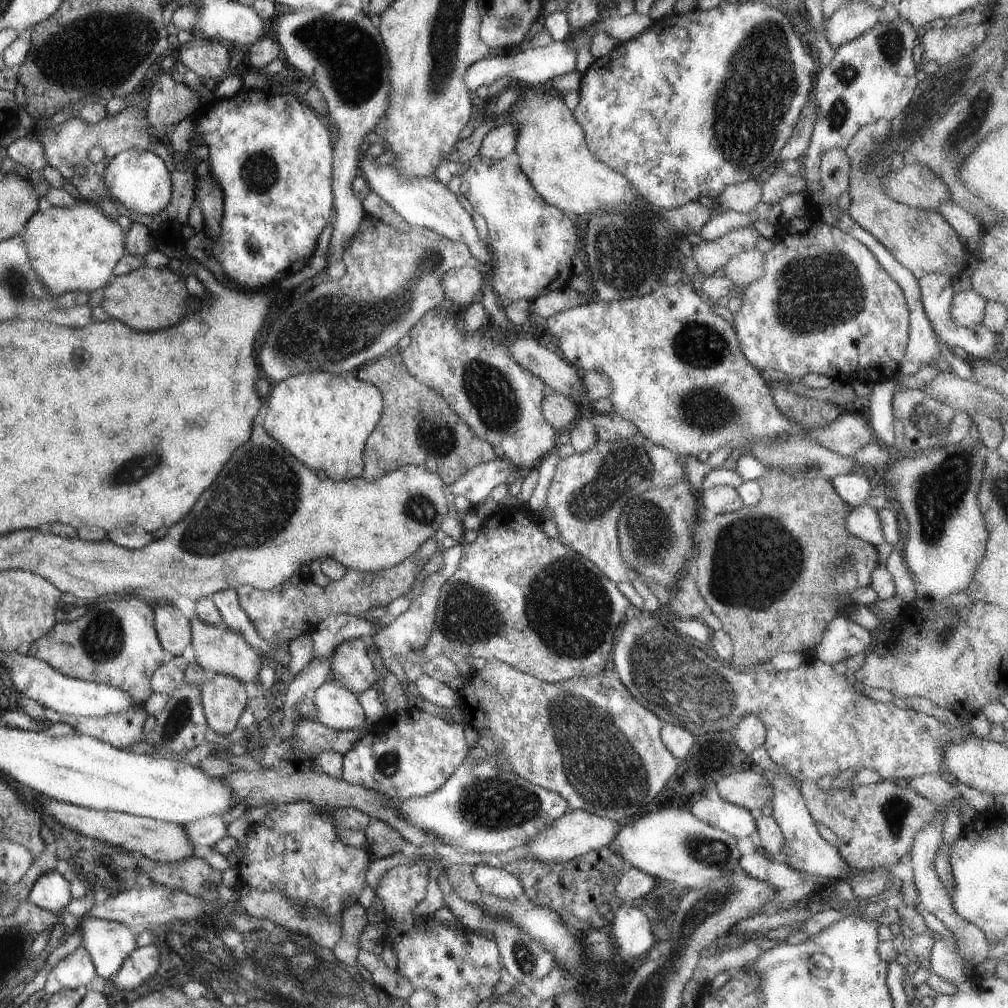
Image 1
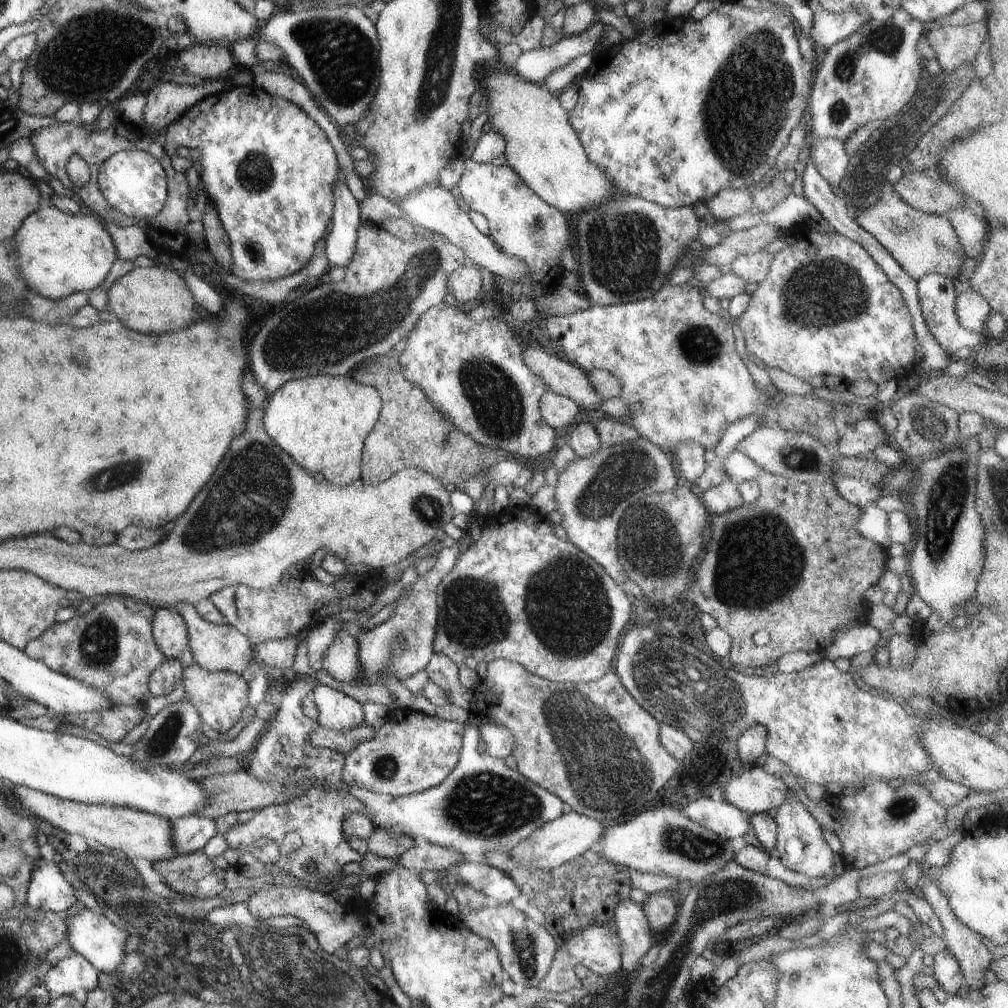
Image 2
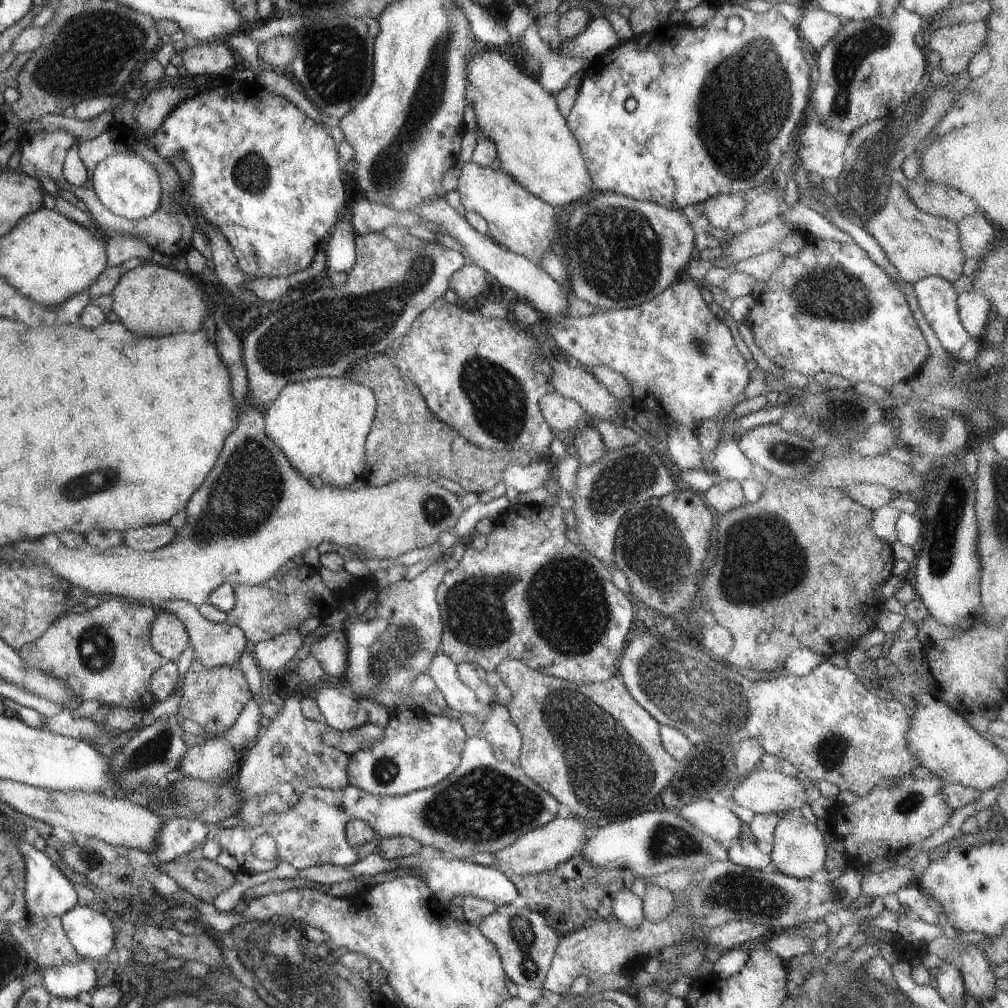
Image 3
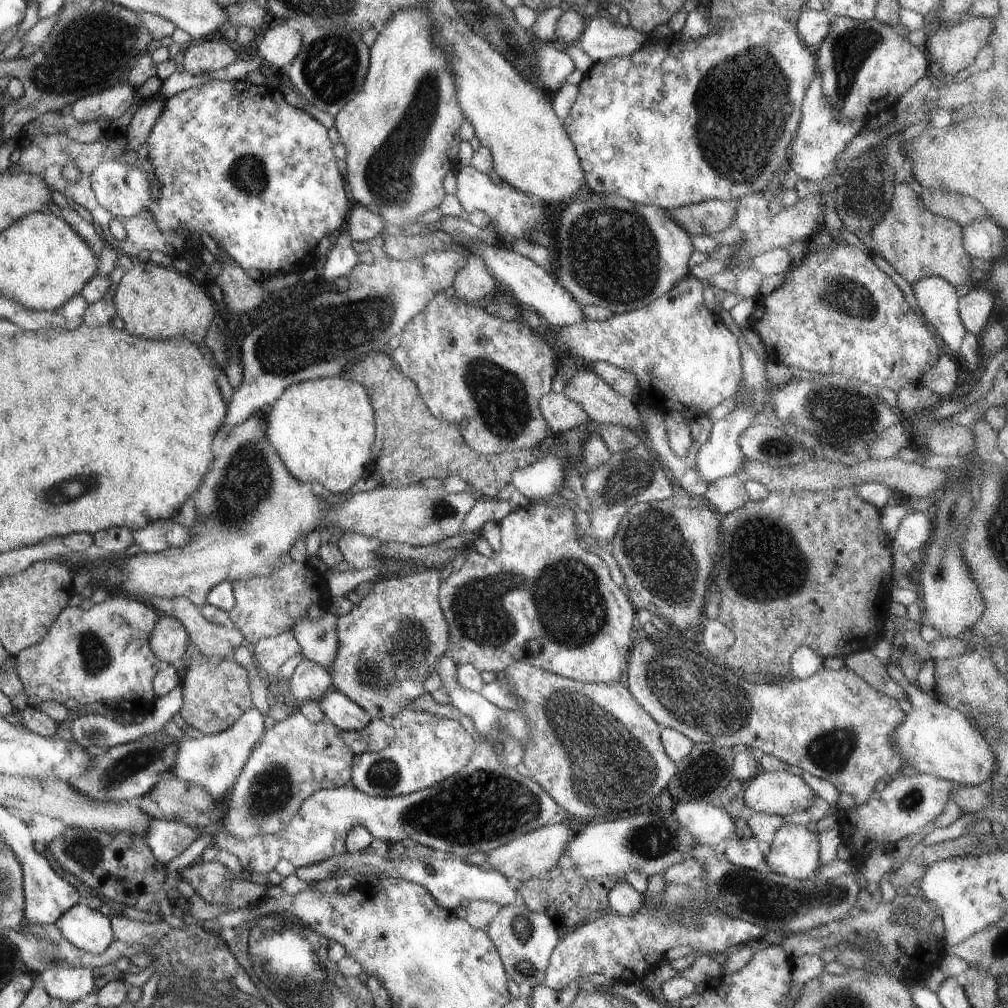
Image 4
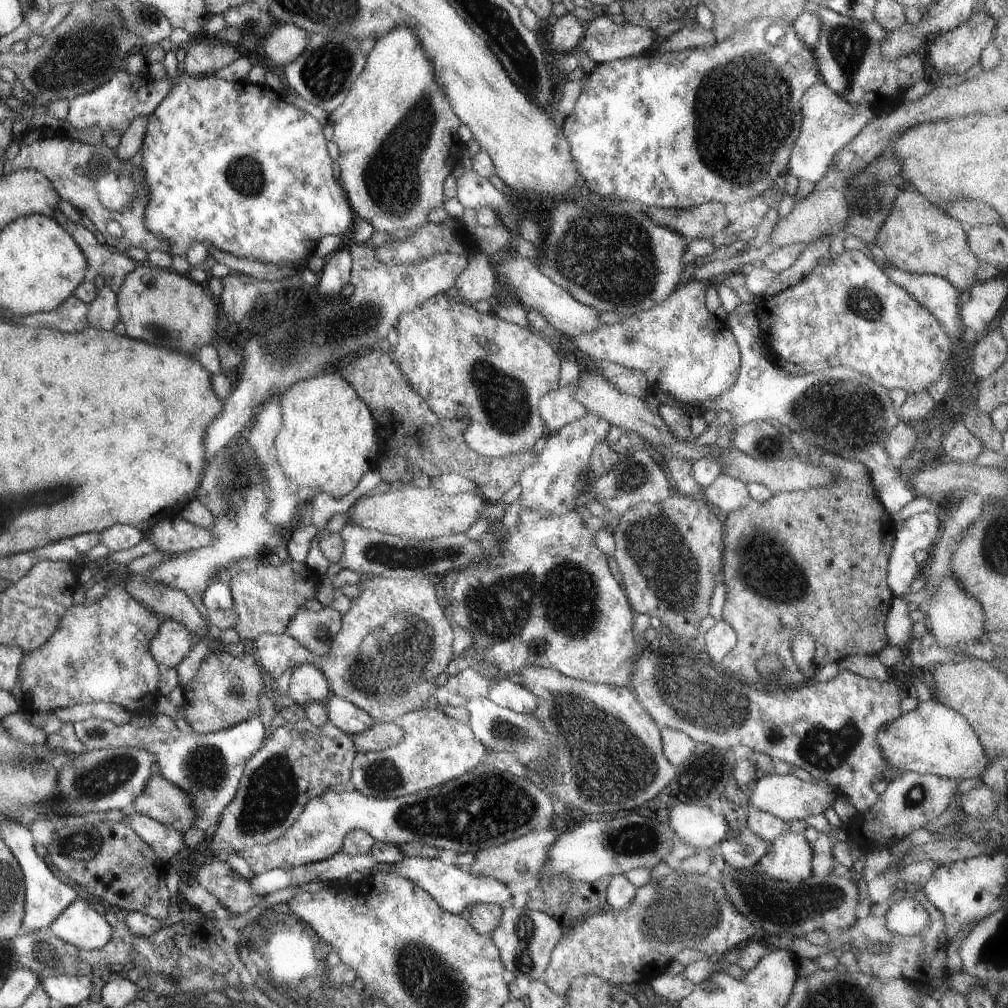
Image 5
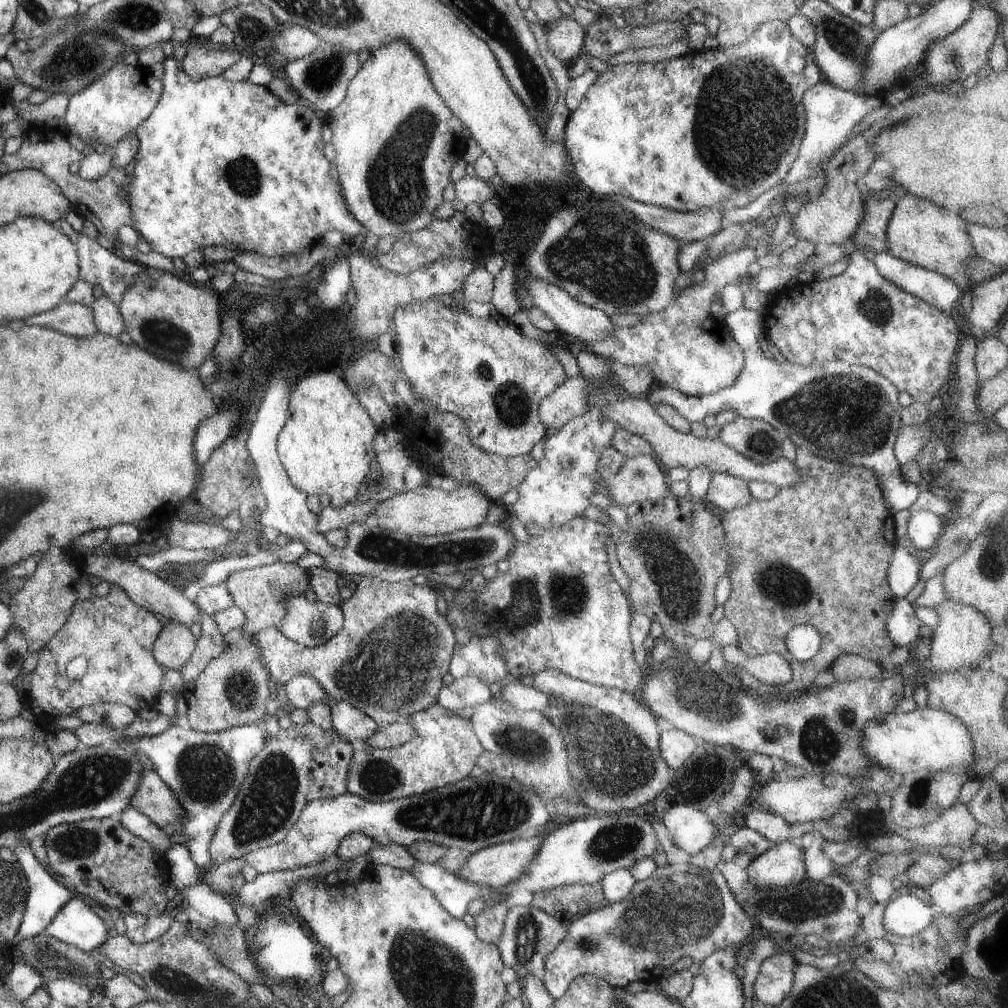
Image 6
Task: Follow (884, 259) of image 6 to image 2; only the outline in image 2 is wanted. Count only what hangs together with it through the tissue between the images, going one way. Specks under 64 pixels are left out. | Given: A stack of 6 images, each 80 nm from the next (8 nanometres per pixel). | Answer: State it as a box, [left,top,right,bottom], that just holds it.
[915,273,991,358]

